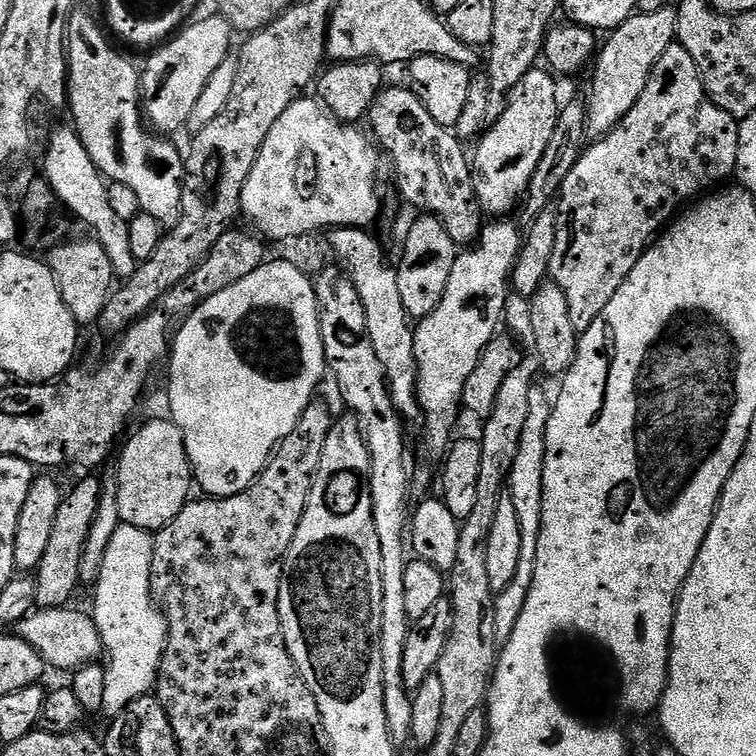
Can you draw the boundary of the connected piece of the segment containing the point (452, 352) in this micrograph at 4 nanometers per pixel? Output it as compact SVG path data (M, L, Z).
M496 218L485 223L480 232L479 243L457 255L450 282L446 282L446 294L442 294L438 310L434 310L434 314L424 317L415 325L416 397L420 403L422 425L424 424L424 444L437 458L443 457L453 443L452 431L456 428L456 419L462 413L466 380L470 378L470 374L474 374L474 366L478 366L486 346L497 336L504 324L504 307L510 295L510 277L521 243L522 232L515 219Z

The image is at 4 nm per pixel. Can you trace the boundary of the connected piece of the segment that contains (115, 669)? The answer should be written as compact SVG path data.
M123 522L114 532L100 577L96 580L96 605L90 615L96 621L106 653L106 702L103 711L115 718L130 702L155 689L160 663L168 645L168 622L152 594L153 533Z

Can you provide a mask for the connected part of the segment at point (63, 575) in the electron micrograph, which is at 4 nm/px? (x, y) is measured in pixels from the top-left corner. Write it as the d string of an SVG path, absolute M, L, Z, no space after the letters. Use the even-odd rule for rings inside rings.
M86 478L80 481L70 492L61 499L58 515L50 534L50 543L40 559L40 564L34 576L38 598L36 604L41 608L67 607L81 585L81 560L85 550L86 538L89 537L90 527L100 505L100 495L103 483L98 478Z

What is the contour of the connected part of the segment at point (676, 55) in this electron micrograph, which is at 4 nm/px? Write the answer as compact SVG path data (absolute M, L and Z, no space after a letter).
M673 42L666 50L666 54L662 54L662 58L658 58L658 62L650 74L650 82L646 82L646 90L642 90L642 98L638 98L638 102L634 102L630 114L626 114L626 118L622 118L622 122L618 122L618 126L614 126L614 130L610 130L610 134L599 137L595 142L589 143L585 147L584 153L580 155L578 162L574 166L574 170L570 170L570 174L566 174L566 182L562 182L560 187L558 203L554 208L556 225L558 226L558 238L554 238L554 254L550 258L548 274L551 283L557 284L562 290L562 294L566 294L566 302L570 305L570 322L574 322L574 330L578 334L583 334L592 325L594 318L598 318L598 314L602 314L602 310L606 310L606 305L610 302L610 298L614 298L614 294L618 294L618 286L622 286L622 282L626 282L630 270L634 270L638 258L642 258L644 249L657 239L661 229L689 201L707 193L709 190L715 189L717 186L723 185L725 183L723 180L735 173L736 163L738 162L739 137L740 121L733 118L730 114L726 114L726 110L718 107L708 96L694 58L690 58L690 54L686 54L686 50L679 42Z

